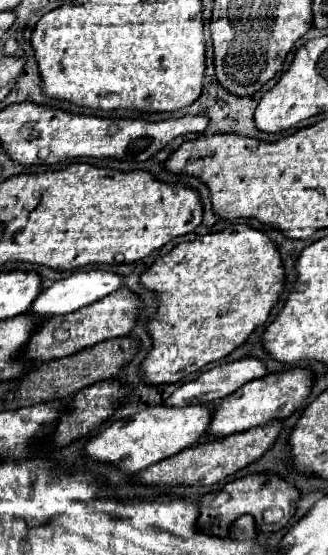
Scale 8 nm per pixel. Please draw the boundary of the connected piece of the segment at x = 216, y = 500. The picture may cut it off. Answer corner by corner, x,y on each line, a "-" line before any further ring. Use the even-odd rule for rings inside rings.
247,475
243,479
235,479
225,483
221,489
213,491
211,495
203,495
199,499
199,519
197,519
197,529
207,535
215,537
227,537
231,531
231,525
237,517
241,515
251,515
255,519
255,527
259,533
269,533
275,531
273,525
267,525
263,521
263,513
269,507
281,507
285,513
285,521
291,519
295,505
299,501
299,491
289,485
287,481
275,477
275,475

